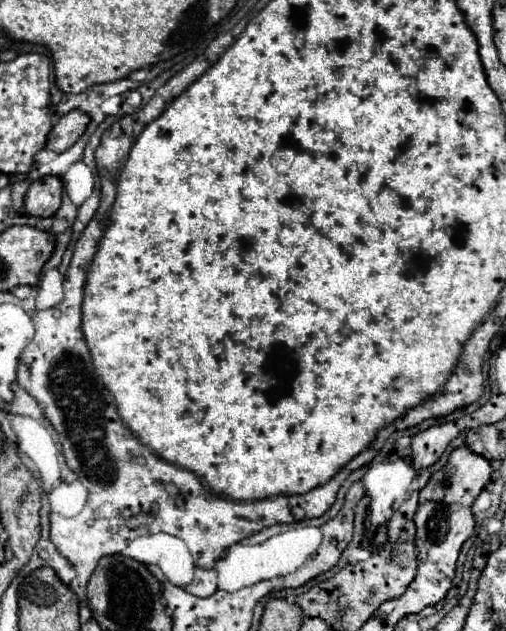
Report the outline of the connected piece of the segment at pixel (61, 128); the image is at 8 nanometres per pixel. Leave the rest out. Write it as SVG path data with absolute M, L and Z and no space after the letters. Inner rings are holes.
M73 109L67 115L61 115L55 125L53 131L49 133L47 139L47 149L55 151L55 153L63 153L67 151L87 129L89 125L89 115L83 113L81 109Z

